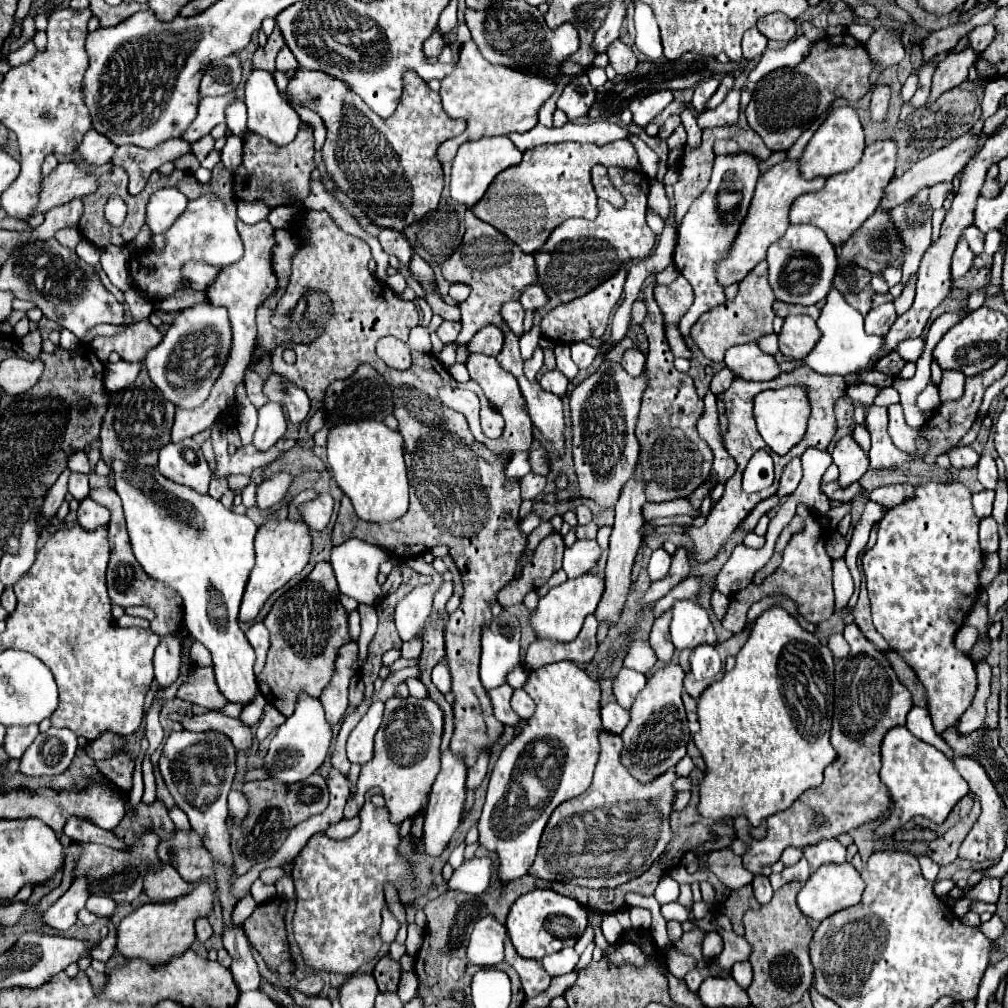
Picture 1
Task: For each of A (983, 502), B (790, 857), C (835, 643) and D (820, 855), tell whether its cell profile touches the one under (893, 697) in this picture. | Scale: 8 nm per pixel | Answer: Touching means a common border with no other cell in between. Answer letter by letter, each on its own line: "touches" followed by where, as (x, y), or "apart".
A: apart
B: touches (790, 846)
C: touches (849, 648)
D: touches (818, 841)

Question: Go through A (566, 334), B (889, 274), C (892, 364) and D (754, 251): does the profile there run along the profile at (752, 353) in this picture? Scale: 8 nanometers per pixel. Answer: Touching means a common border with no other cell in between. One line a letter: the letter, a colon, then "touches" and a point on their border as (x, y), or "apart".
A: apart
B: apart
C: apart
D: apart

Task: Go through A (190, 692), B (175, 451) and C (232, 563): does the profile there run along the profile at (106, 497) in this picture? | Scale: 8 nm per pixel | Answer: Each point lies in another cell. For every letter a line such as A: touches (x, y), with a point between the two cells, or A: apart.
A: apart
B: apart
C: touches (138, 561)

